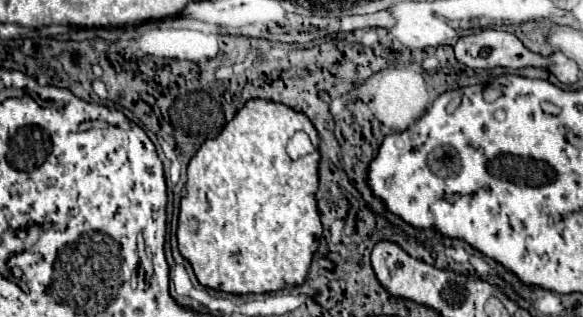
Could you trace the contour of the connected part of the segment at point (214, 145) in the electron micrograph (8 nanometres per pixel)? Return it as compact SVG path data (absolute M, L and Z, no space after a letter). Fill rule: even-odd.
M249 100L237 114L235 118L223 128L223 132L213 138L207 140L197 154L191 158L189 168L187 168L187 194L181 198L181 210L179 210L179 226L177 226L177 242L179 242L179 252L183 258L189 260L197 280L201 286L211 288L211 290L221 290L221 292L229 292L229 294L263 294L263 292L277 292L281 288L285 288L285 284L289 282L291 286L301 286L307 278L309 266L311 266L311 258L319 246L319 236L323 232L321 222L319 222L319 210L317 210L317 202L315 202L315 190L317 190L317 162L319 162L319 154L307 154L299 160L289 160L289 156L285 154L285 144L287 140L295 134L295 132L305 132L313 146L317 148L317 130L313 128L313 124L309 122L309 118L305 114L295 112L289 106L283 104L275 104L269 100Z

